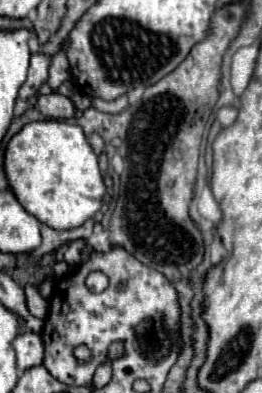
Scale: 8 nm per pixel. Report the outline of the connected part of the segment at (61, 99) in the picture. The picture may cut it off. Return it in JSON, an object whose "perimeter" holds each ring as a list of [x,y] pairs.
{"perimeter":[[[59,93],[39,95],[37,107],[41,109],[41,113],[47,119],[73,119],[73,115],[75,115],[75,105],[71,103],[71,99],[65,95],[59,95]]]}

